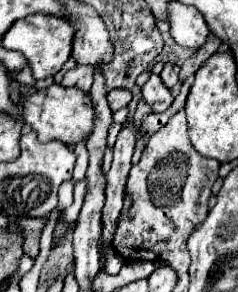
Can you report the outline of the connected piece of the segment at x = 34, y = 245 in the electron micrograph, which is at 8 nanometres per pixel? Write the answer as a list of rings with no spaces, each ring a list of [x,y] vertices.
[[[16,219],[18,225],[24,227],[24,251],[36,257],[40,251],[40,233],[42,233],[42,219]]]

